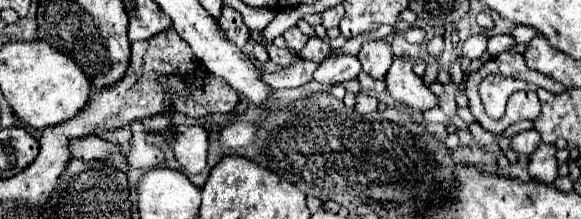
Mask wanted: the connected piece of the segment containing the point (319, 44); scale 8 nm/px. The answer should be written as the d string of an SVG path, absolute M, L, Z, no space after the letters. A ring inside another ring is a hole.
M310 37L306 47L300 51L302 59L312 59L316 63L324 61L330 55L330 45L326 41L322 41L320 37Z

